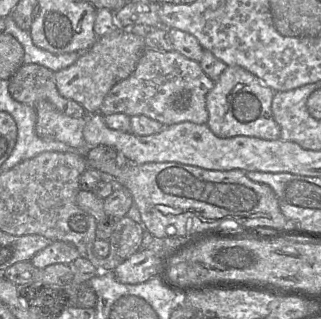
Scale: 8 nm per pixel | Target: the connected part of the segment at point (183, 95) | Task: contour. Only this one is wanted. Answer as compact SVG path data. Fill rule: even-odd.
M146 49L133 73L115 84L100 107L103 116L124 113L129 116L144 115L164 126L190 121L207 124L206 95L214 82L202 70L199 62L180 52Z

